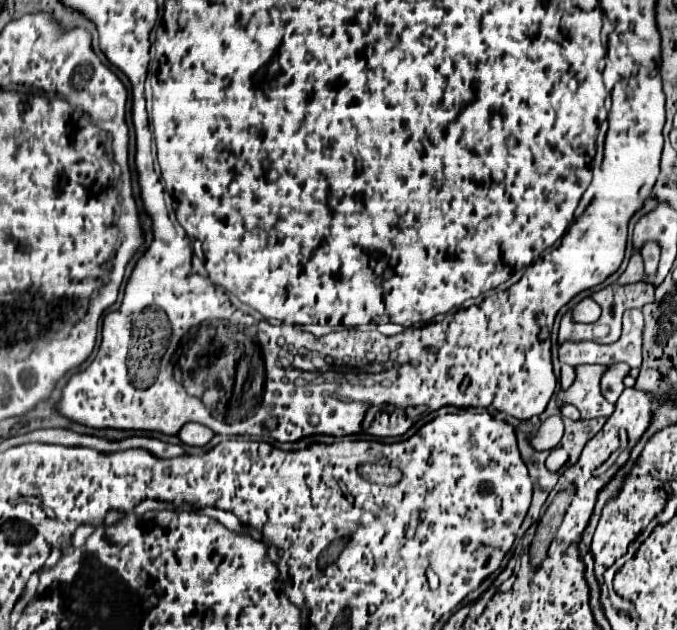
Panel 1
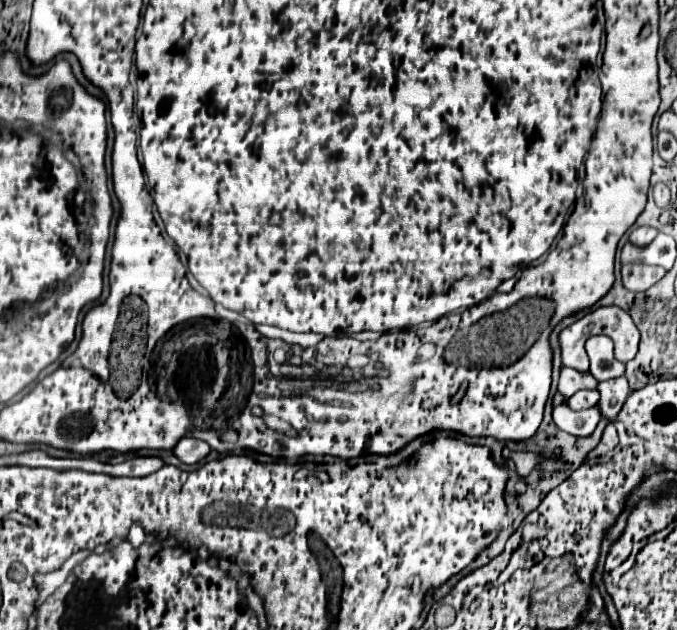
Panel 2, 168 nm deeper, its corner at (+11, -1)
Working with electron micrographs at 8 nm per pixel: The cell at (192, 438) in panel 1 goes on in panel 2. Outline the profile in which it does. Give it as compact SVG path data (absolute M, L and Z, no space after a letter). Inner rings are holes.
M187 437L187 439L181 439L181 443L177 443L177 447L173 449L173 453L187 465L193 465L197 461L201 461L207 453L211 451L211 447L201 441L201 439L193 439L193 437Z

